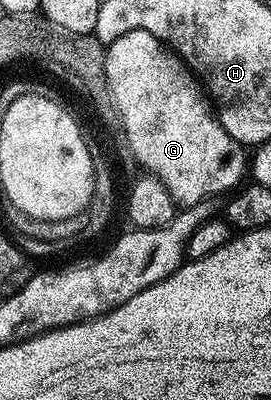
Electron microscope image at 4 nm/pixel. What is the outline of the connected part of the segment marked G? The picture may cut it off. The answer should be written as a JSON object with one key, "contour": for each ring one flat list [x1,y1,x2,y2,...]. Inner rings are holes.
{"contour":[[131,30,126,32,126,36,118,36,118,40,107,43,104,57,110,62,109,78,112,78,116,99,124,111,128,135,132,143,137,145,140,159,156,170,158,178,166,184,176,203,184,208,197,206,199,202,212,200,215,194,227,195,235,191,245,181,243,180,246,178,245,147,233,140,226,132,226,128,222,128,203,85,184,65,179,54,172,53,150,32]]}

